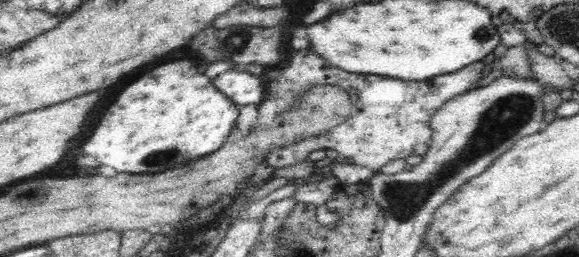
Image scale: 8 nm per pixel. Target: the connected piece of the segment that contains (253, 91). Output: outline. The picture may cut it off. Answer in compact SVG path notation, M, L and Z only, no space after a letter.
M228 70L219 74L213 84L233 100L233 104L247 106L247 104L256 104L259 106L263 101L265 94L264 81L257 76L247 74L247 70Z

